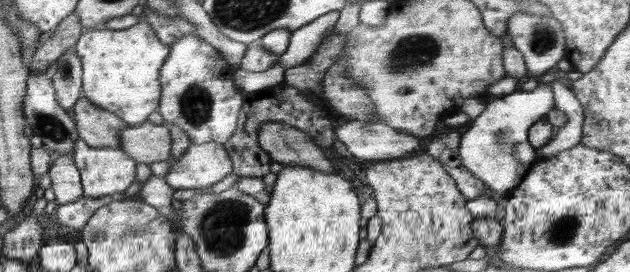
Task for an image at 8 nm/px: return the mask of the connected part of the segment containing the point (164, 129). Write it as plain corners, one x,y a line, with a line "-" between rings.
147,121
129,126
121,132
120,149
131,159
151,165
170,159
173,153
173,136
167,125

